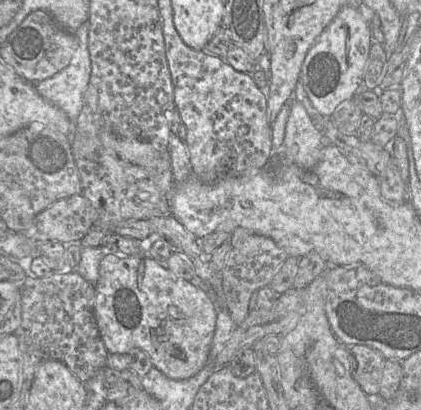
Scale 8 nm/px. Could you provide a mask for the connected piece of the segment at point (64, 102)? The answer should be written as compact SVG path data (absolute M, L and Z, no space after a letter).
M89 21L73 32L79 45L69 65L56 75L34 84L38 94L54 104L75 122L84 104L91 77L88 49Z

